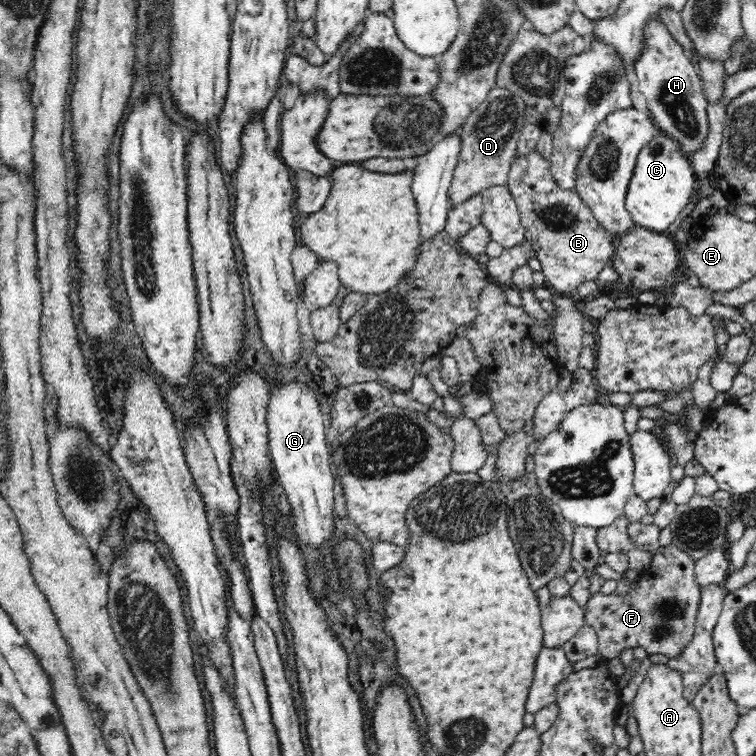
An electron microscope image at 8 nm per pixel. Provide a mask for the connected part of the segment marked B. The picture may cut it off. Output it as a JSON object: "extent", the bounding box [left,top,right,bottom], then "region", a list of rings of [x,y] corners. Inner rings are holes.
{"extent":[506,149,617,295],"region":[[[535,149],[524,155],[517,155],[511,162],[506,185],[516,201],[520,220],[525,230],[525,238],[531,242],[535,250],[536,259],[544,274],[545,284],[548,288],[552,288],[555,294],[573,295],[578,286],[584,282],[596,280],[600,271],[611,265],[617,240],[598,226],[597,218],[594,218],[594,214],[582,202],[575,189],[564,190],[558,186],[551,173],[550,159],[544,158]]]}

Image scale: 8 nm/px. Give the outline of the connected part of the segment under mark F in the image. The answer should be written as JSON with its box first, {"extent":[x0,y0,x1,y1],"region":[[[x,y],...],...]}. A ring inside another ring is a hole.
{"extent":[584,543,701,659],"region":[[[672,543],[659,547],[652,553],[652,560],[646,568],[640,570],[636,582],[630,584],[626,596],[611,594],[605,596],[601,592],[594,594],[584,608],[585,624],[591,626],[597,634],[599,652],[607,659],[617,657],[626,648],[642,646],[648,655],[664,654],[668,658],[676,658],[684,647],[692,640],[699,604],[701,602],[701,588],[697,583],[694,567],[695,562],[685,552]]]}

